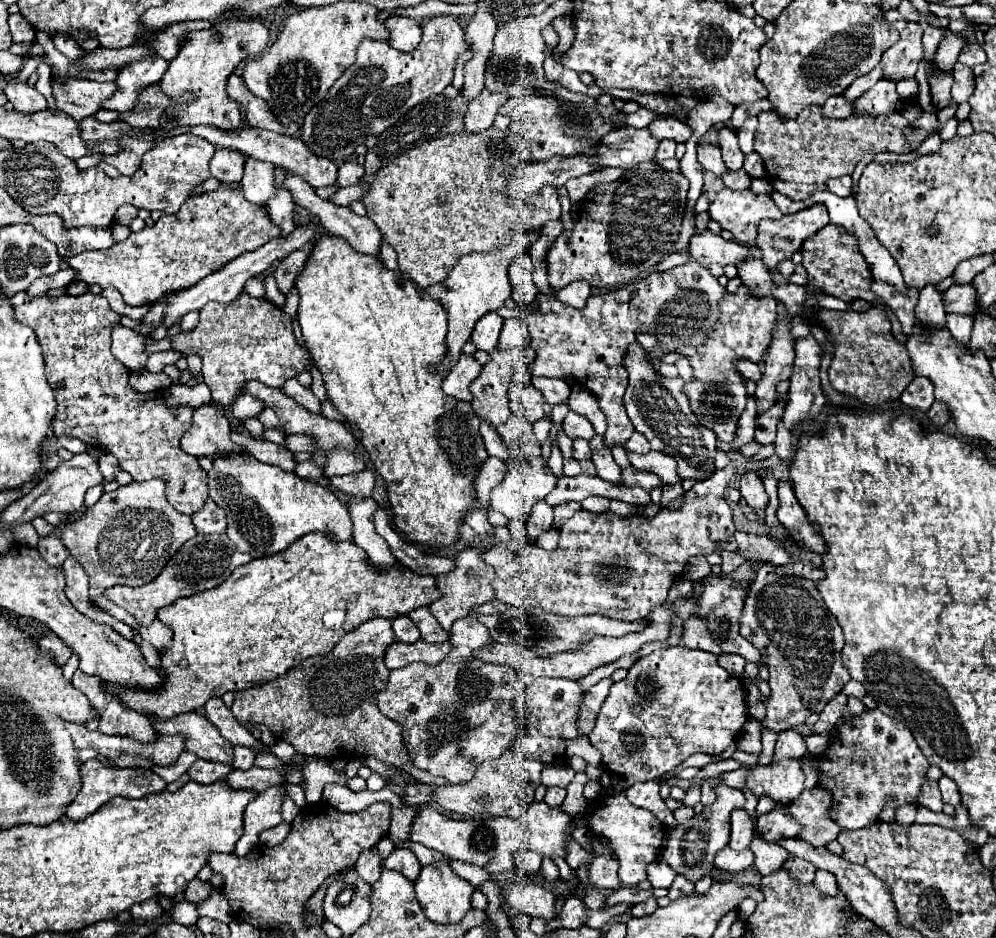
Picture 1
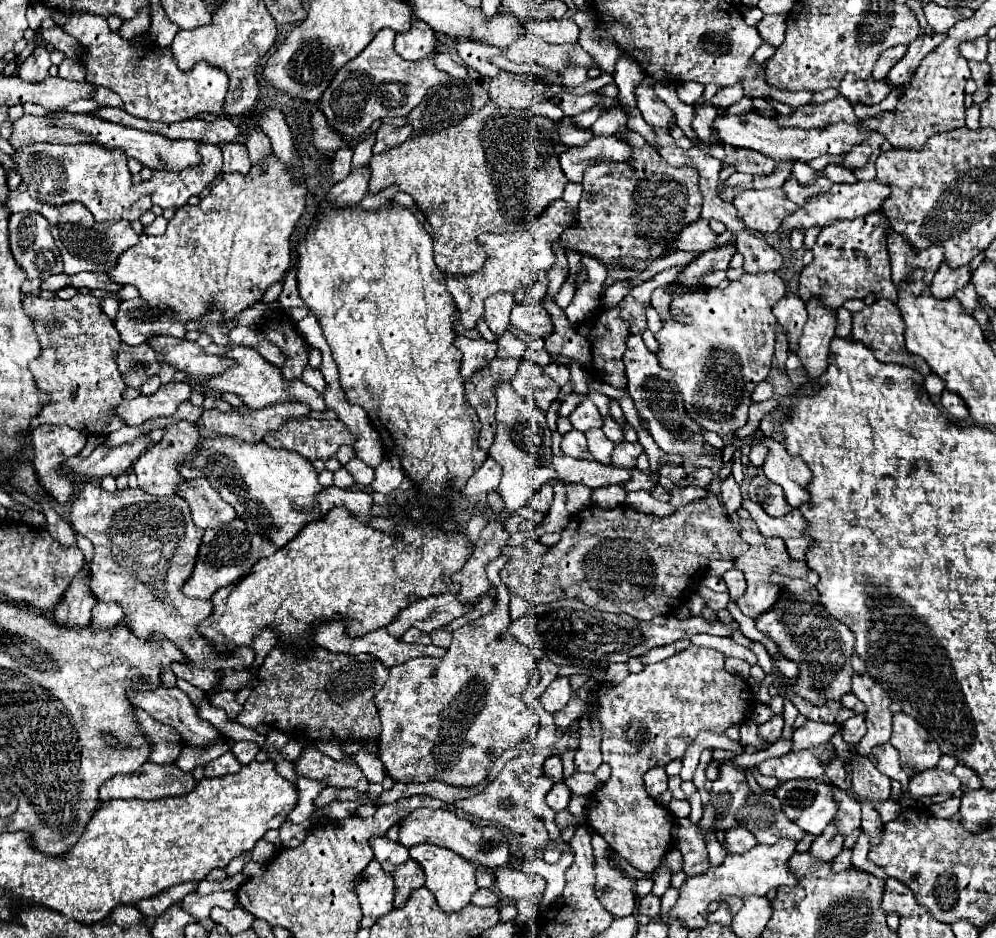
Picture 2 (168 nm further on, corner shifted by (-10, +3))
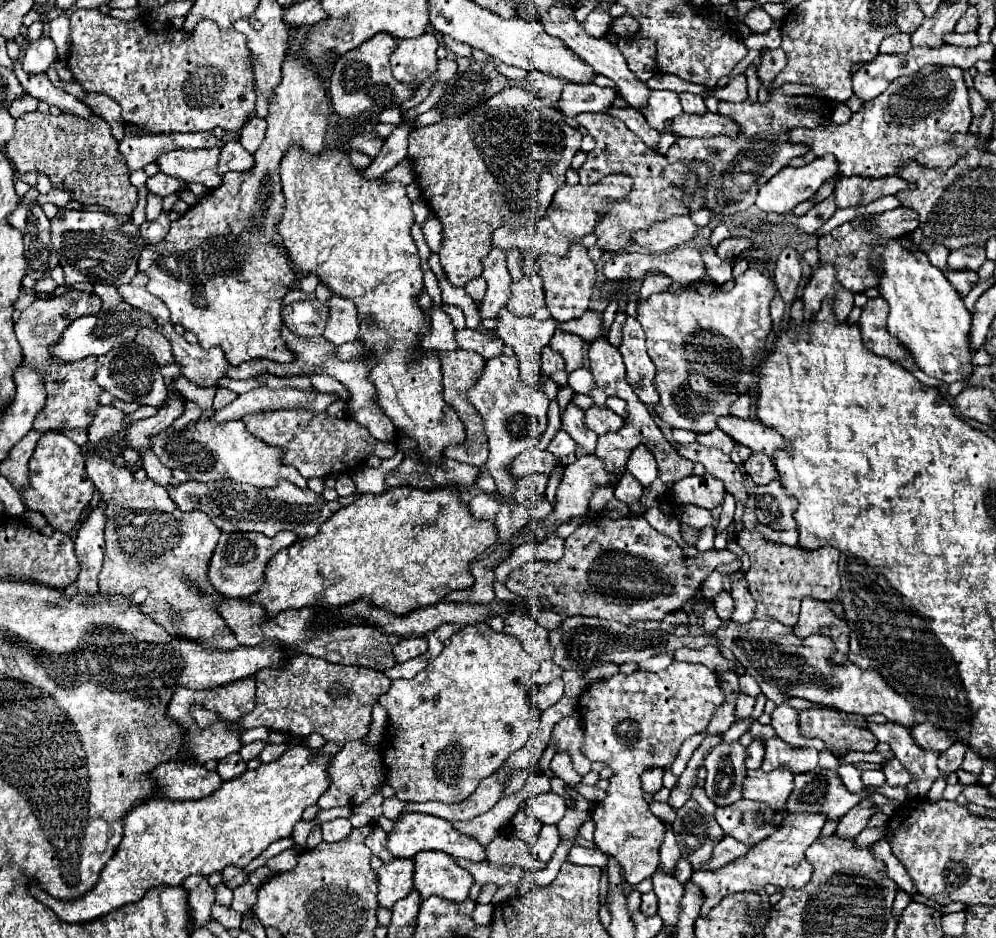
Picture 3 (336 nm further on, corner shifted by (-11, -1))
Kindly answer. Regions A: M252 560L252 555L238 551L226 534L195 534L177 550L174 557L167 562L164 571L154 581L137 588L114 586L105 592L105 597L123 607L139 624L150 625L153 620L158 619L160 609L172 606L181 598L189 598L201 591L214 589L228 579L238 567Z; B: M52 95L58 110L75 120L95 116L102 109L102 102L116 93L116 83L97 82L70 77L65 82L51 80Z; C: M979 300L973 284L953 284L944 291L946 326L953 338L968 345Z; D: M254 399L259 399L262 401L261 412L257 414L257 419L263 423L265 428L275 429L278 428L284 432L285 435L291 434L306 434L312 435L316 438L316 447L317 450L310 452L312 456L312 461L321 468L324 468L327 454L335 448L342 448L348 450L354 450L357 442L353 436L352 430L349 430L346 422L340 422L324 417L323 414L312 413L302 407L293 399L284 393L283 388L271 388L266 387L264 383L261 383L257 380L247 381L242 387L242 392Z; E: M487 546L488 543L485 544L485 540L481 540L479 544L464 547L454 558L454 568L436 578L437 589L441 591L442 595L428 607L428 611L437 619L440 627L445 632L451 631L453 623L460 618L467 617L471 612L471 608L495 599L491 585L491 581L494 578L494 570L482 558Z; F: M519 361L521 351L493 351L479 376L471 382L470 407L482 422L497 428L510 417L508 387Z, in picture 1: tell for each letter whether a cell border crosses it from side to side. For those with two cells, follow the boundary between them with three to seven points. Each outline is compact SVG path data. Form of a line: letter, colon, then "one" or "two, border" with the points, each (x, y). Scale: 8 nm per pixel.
A: one
B: one
C: two, border (946, 313), (955, 311), (957, 313), (973, 315)
D: one
E: one
F: one

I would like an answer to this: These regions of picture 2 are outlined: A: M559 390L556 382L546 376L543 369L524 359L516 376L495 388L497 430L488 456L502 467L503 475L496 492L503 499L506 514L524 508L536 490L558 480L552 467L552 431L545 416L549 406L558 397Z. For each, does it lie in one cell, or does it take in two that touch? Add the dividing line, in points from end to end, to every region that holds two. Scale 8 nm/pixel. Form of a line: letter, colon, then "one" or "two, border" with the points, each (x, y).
A: two, border (510, 382), (510, 385), (521, 396), (530, 400), (545, 413)

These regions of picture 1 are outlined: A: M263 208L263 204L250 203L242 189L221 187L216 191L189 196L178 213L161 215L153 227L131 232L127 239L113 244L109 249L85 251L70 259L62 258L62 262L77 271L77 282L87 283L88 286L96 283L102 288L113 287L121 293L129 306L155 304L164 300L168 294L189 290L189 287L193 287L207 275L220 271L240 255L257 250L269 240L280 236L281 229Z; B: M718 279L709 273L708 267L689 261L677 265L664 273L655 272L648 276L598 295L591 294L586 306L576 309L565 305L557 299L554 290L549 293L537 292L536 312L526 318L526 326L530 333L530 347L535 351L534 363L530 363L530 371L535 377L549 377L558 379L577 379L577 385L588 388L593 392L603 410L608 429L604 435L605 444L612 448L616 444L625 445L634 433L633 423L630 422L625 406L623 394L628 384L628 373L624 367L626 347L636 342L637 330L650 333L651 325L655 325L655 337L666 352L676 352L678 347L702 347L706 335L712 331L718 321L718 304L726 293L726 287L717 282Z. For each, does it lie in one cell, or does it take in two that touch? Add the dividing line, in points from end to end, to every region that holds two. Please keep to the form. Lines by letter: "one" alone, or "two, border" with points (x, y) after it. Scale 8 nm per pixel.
A: one
B: one

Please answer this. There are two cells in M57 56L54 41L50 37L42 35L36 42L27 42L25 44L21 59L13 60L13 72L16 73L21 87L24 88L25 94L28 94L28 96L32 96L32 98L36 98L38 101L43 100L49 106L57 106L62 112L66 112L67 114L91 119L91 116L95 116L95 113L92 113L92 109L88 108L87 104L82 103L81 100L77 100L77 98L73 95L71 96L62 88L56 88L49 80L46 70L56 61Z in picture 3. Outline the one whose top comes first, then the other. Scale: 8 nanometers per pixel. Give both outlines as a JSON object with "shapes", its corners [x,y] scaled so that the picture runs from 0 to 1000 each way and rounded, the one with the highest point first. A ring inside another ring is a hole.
{"shapes":[[[[41,38],[36,45],[25,47],[22,53],[21,66],[25,77],[43,80],[52,67],[56,65],[57,52],[50,39]]],[[[21,63],[13,64],[13,77],[16,78],[21,93],[28,102],[38,108],[43,107],[49,113],[57,113],[62,119],[73,124],[80,124],[84,127],[91,127],[91,124],[95,124],[87,111],[77,107],[62,94],[56,94],[49,85],[48,79],[35,80],[25,77]]]]}

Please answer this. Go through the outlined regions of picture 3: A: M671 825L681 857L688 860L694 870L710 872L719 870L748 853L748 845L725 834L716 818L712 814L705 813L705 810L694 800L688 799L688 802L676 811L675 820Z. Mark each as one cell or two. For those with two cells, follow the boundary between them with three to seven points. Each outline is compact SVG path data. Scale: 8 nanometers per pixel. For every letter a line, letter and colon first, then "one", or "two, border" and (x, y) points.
A: two, border (727, 835), (724, 835), (712, 847), (710, 857), (697, 869)

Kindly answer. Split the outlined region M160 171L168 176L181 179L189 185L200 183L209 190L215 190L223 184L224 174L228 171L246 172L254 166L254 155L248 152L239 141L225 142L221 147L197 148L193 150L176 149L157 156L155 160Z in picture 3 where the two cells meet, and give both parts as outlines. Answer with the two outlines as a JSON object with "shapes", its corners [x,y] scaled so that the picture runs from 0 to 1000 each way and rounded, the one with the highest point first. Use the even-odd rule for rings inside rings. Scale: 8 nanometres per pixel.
{"shapes":[[[[233,149],[222,156],[219,172],[219,183],[221,188],[229,182],[247,183],[255,177],[255,165],[249,162],[240,150]]],[[[222,157],[177,159],[158,166],[156,173],[165,186],[182,191],[187,197],[201,195],[216,203],[224,196],[219,183],[221,162]]]]}

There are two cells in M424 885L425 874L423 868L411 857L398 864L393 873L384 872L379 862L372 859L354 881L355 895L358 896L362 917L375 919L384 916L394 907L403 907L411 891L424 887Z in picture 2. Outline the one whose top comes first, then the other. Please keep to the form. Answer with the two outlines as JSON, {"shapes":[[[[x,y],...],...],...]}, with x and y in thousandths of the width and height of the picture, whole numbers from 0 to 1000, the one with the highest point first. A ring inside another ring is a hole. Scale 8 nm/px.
{"shapes":[[[[413,914],[407,919],[400,921],[394,933],[397,943],[396,967],[405,967],[413,950],[427,943],[425,925]]],[[[371,917],[355,939],[363,978],[381,980],[396,968],[396,937],[386,930],[381,919]]]]}

